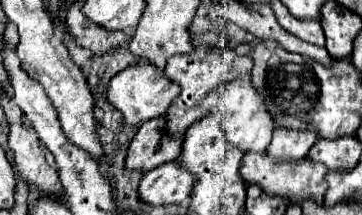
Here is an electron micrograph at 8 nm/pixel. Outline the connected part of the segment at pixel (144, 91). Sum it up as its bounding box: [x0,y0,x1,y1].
[108,62,180,126]

